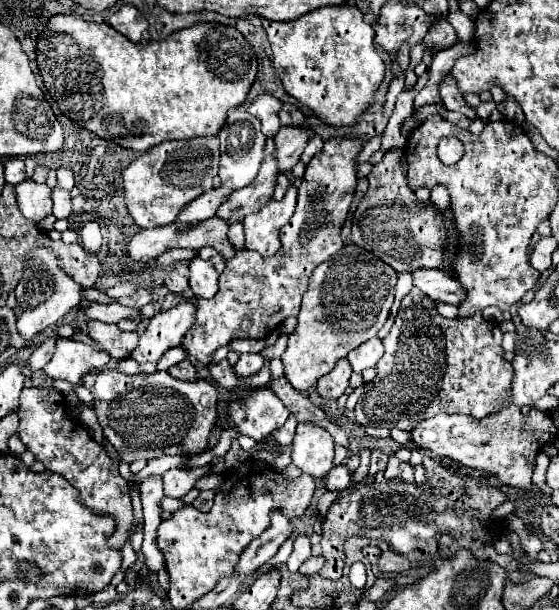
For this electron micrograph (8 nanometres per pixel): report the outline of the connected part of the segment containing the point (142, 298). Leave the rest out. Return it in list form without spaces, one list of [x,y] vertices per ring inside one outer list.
[[[137,289],[135,295],[117,299],[117,303],[125,305],[125,307],[131,307],[131,309],[143,309],[149,301],[151,301],[151,289]]]

